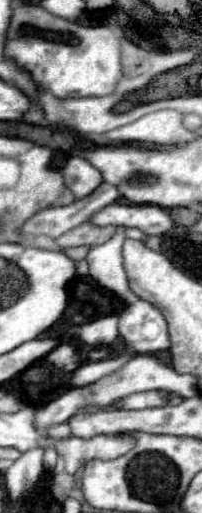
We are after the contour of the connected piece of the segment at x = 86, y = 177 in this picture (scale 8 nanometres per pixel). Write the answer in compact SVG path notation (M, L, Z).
M72 155L66 161L66 165L62 167L62 177L64 177L66 187L74 193L76 199L86 197L88 193L92 193L102 183L100 171L96 167L92 167L80 155Z

